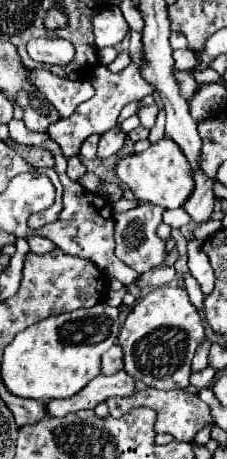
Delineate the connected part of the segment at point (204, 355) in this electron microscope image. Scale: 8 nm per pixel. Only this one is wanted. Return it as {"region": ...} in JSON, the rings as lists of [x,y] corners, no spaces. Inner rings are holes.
{"region":[[[206,340],[198,348],[198,352],[196,352],[194,360],[192,360],[192,372],[200,372],[200,370],[204,370],[208,366],[208,350],[210,350],[210,340]]]}

